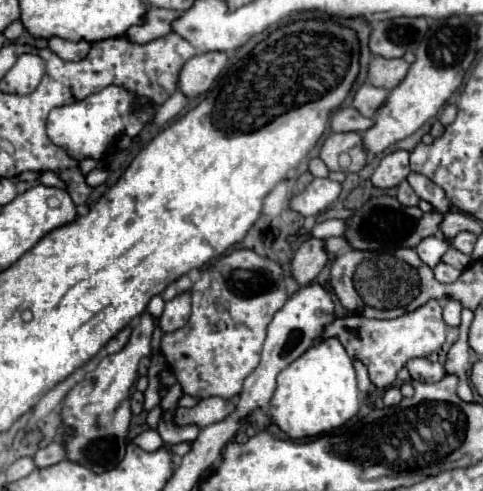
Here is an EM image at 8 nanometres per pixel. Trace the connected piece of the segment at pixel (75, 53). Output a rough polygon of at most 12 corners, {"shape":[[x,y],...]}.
{"shape":[[50,38],[48,46],[64,60],[80,60],[90,50],[86,40]]}

